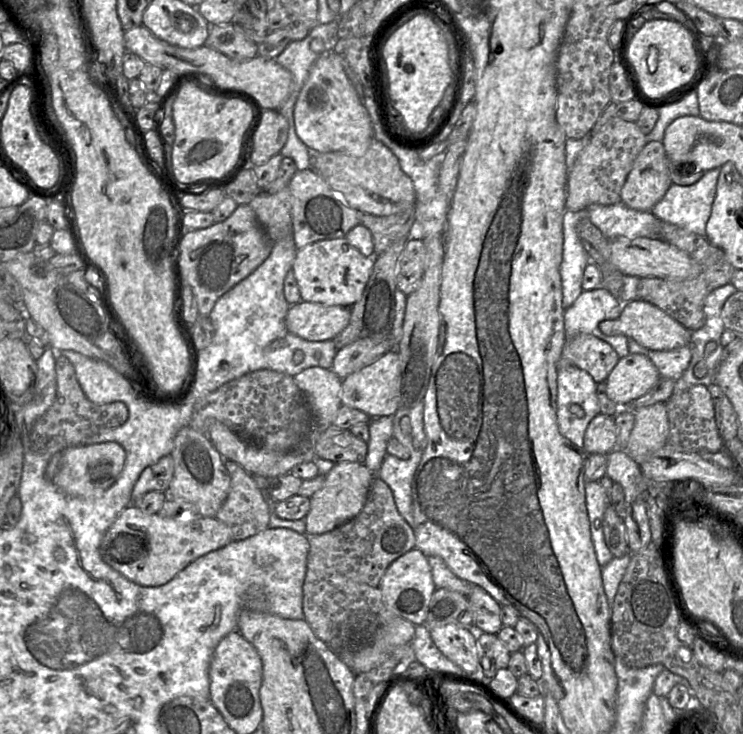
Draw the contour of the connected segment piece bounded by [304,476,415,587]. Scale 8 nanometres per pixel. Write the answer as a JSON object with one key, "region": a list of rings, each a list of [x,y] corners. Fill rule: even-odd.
{"region":[[[377,476],[369,488],[367,499],[359,514],[324,534],[304,534],[311,553],[343,576],[372,587],[379,587],[388,566],[415,547],[411,526],[400,515],[389,486]]]}

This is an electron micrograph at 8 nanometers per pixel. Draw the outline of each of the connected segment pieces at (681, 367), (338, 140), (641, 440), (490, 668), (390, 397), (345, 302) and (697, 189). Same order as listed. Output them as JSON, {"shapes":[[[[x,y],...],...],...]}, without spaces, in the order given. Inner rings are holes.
{"shapes":[[[[628,338],[629,353],[638,353],[647,356],[656,366],[660,377],[677,381],[687,369],[692,355],[691,346],[685,345],[673,350],[651,350],[639,345],[635,340]]],[[[324,51],[312,65],[293,117],[297,136],[312,153],[338,151],[361,157],[374,138],[370,115],[344,72],[343,57],[335,51]]],[[[664,402],[633,412],[635,423],[625,451],[633,460],[641,463],[646,456],[666,445],[669,437],[668,415]]],[[[474,624],[468,628],[479,644],[479,660],[484,676],[492,679],[498,670],[508,668],[511,652],[497,634],[485,633]]],[[[391,350],[374,363],[342,379],[342,405],[360,410],[370,418],[392,417],[399,408],[399,371],[400,357],[396,350]]],[[[341,237],[319,240],[298,250],[291,271],[297,280],[302,301],[351,307],[361,298],[374,263],[374,257],[364,256],[346,237]]],[[[720,168],[706,171],[694,184],[672,184],[663,198],[650,210],[661,221],[706,237],[706,224],[716,195]]]]}

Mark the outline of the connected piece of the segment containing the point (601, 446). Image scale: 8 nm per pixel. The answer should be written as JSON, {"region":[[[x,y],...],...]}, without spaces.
{"region":[[[599,413],[589,423],[584,435],[585,454],[609,454],[617,448],[614,416]]]}

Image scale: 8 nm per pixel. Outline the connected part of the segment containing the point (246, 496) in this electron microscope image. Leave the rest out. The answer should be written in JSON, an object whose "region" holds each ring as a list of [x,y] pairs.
{"region":[[[225,460],[231,484],[228,496],[216,514],[233,533],[234,541],[269,528],[269,507],[253,476],[232,460]]]}

